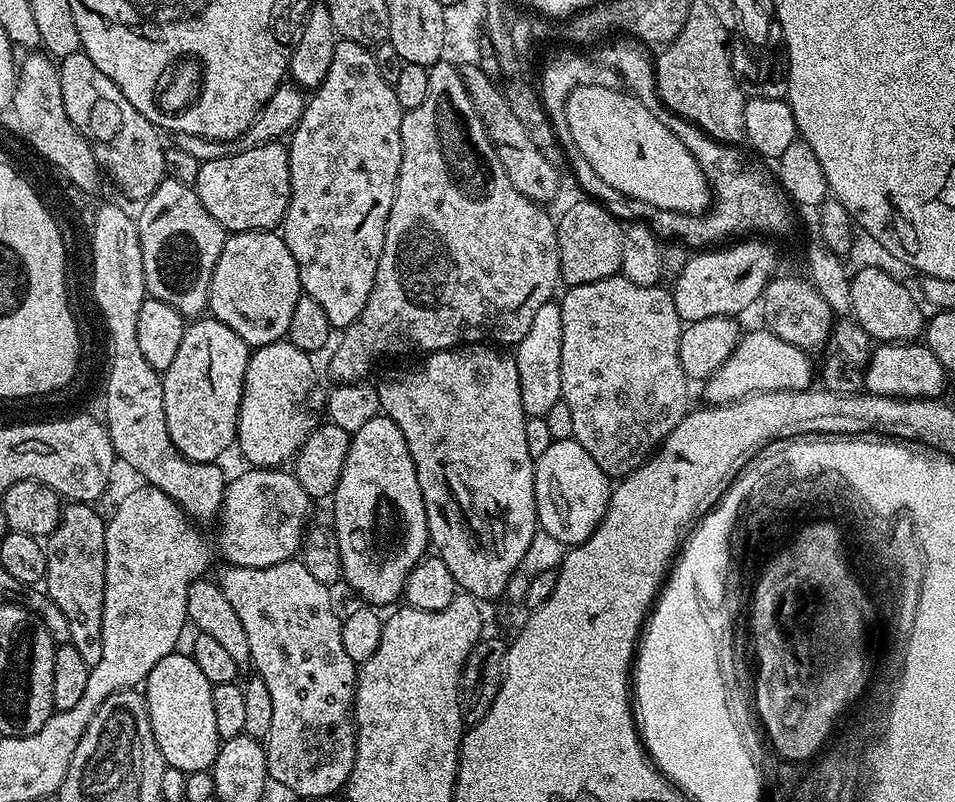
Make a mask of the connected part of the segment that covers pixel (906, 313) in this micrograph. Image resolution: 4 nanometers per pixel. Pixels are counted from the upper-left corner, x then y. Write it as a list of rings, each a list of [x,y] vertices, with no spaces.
[[[860,268],[856,273],[851,273],[850,279],[850,297],[853,299],[851,315],[873,341],[882,344],[912,342],[919,337],[916,336],[919,332],[921,335],[925,331],[925,309],[917,293],[912,293],[902,281],[895,280],[890,273],[883,272],[880,268]]]

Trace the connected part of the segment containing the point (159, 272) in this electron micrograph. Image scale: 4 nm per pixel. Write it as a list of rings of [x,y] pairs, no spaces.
[[[171,178],[163,179],[139,208],[140,216],[135,217],[135,222],[138,242],[142,246],[142,274],[147,295],[151,299],[166,302],[166,306],[174,306],[174,310],[178,310],[185,318],[203,317],[208,307],[210,278],[222,254],[226,229],[208,213],[206,206],[202,206],[193,185],[183,184]]]

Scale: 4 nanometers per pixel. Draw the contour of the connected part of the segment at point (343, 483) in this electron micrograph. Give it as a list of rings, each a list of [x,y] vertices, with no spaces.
[[[379,414],[376,415],[357,432],[351,433],[352,441],[350,442],[350,450],[346,454],[346,466],[342,466],[342,478],[338,478],[338,486],[333,490],[330,497],[330,505],[332,504],[332,520],[331,527],[336,533],[336,541],[338,542],[338,550],[340,551],[340,574],[343,583],[349,584],[358,595],[361,601],[367,602],[372,606],[381,606],[380,604],[395,605],[397,601],[404,595],[404,587],[406,586],[406,578],[410,574],[410,570],[414,570],[414,566],[420,560],[423,560],[430,548],[428,538],[428,523],[426,522],[426,506],[422,502],[422,490],[418,486],[418,474],[416,473],[416,463],[410,454],[410,450],[406,446],[406,438],[404,432],[398,430],[398,426],[390,419],[389,416]]]

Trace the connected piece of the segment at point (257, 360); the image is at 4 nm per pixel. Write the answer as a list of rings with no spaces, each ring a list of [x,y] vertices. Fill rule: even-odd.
[[[264,344],[248,357],[240,413],[236,423],[236,444],[254,468],[284,466],[310,438],[325,415],[326,388],[316,377],[313,357],[293,344]]]

